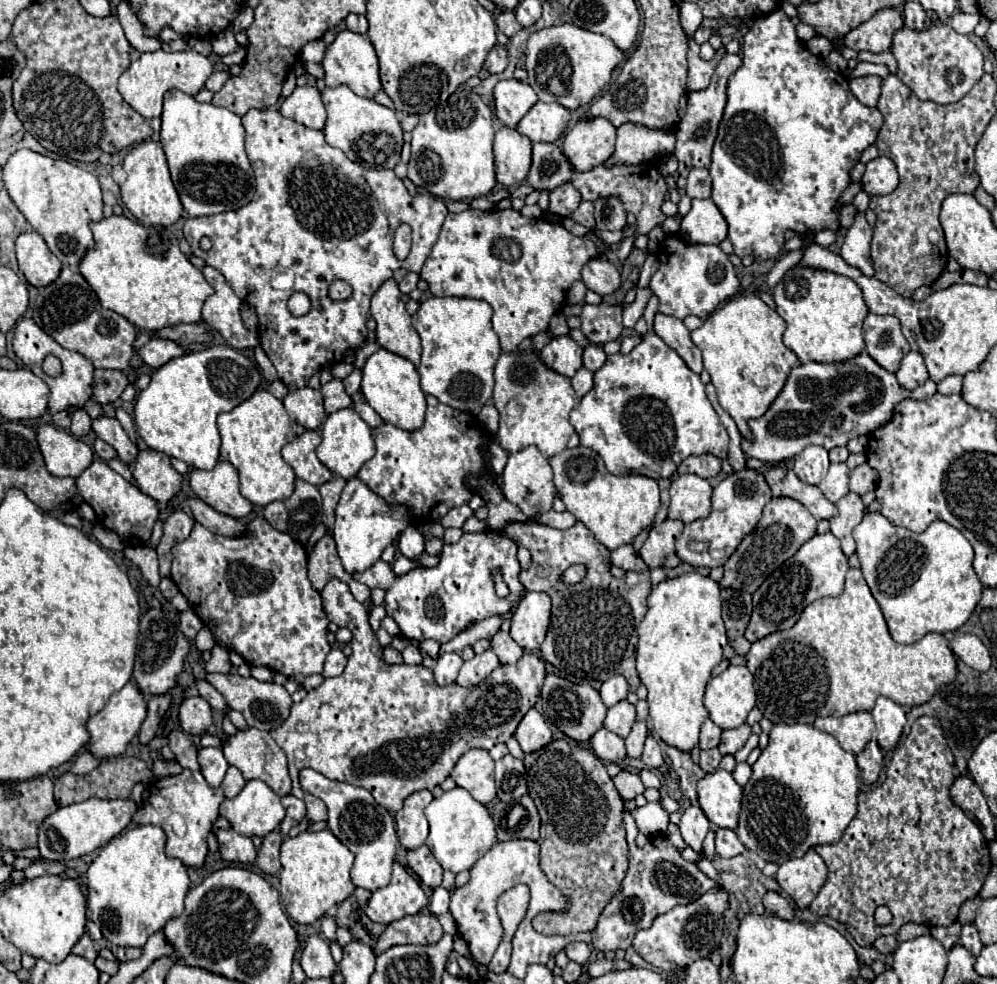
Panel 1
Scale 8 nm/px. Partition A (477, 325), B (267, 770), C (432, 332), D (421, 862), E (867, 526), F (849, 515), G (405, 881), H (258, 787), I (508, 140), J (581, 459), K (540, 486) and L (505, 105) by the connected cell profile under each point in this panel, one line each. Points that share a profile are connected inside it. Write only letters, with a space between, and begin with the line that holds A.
A C
B
D
E
F
G
H
I
J
K
L

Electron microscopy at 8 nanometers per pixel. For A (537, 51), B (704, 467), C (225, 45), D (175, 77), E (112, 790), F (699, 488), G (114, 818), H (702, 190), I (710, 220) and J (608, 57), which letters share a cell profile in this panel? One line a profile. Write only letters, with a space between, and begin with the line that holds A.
A J
B
C
D
E
F
G
H
I

